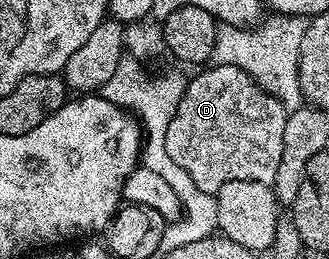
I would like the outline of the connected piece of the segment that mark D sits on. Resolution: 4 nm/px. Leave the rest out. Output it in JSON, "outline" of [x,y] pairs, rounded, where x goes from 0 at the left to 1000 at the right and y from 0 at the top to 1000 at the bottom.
{"outline":[[[650,251],[593,282],[602,286],[565,317],[556,378],[502,525],[523,629],[559,645],[559,660],[584,676],[584,707],[623,745],[660,753],[669,722],[705,707],[705,691],[754,691],[830,718],[839,660],[851,649],[851,583],[863,583],[863,475],[875,448],[857,402],[815,347],[793,344],[754,286],[702,251]]]}

